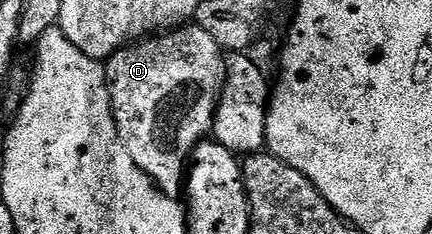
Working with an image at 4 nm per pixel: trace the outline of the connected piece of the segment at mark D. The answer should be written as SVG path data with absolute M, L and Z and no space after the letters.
M196 23L122 45L104 62L105 78L113 104L113 118L122 147L153 180L154 185L174 199L180 198L180 193L182 196L186 188L187 170L194 149L212 134L217 100L225 85L225 63L221 45L215 43L215 39L211 39L211 35L207 35L207 31L203 31Z

